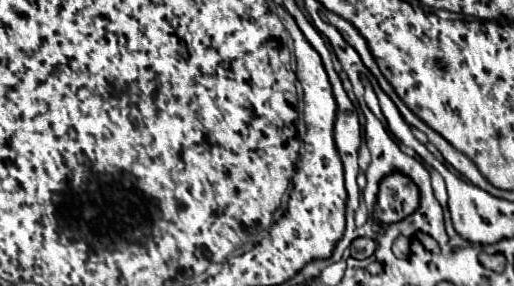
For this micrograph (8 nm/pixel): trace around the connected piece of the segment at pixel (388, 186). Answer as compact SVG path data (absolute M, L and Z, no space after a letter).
M392 174L380 182L374 212L380 224L394 224L410 216L418 208L418 202L420 202L418 186L406 176Z

